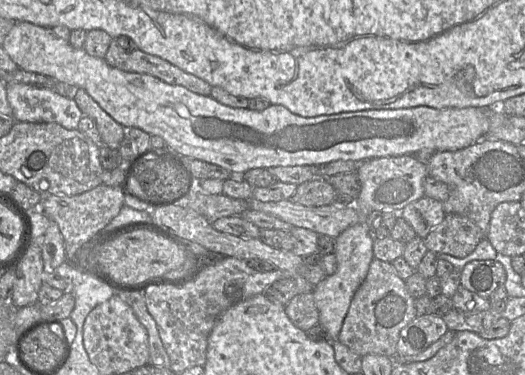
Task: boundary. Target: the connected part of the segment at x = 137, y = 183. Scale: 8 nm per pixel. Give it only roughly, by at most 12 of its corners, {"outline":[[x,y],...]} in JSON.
{"outline":[[156,153],[141,157],[126,192],[146,202],[187,192],[189,175]]}

